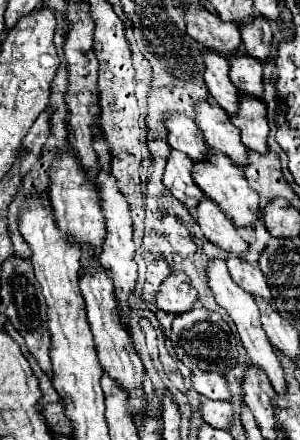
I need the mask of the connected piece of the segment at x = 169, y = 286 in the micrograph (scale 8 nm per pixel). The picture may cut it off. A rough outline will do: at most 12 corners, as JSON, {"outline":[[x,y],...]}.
{"outline":[[171,274],[155,294],[157,308],[181,314],[197,306],[185,274]]}

